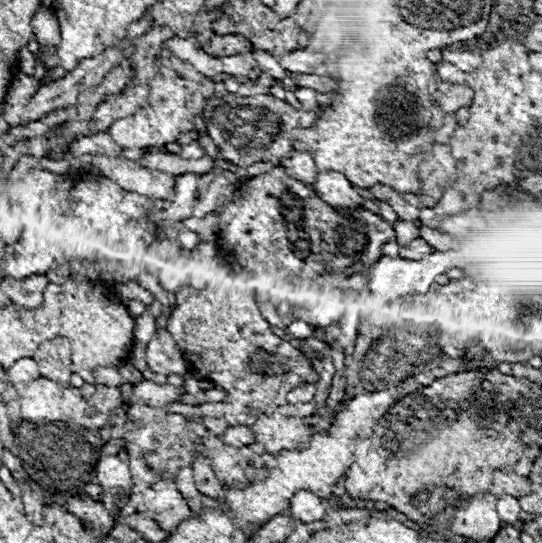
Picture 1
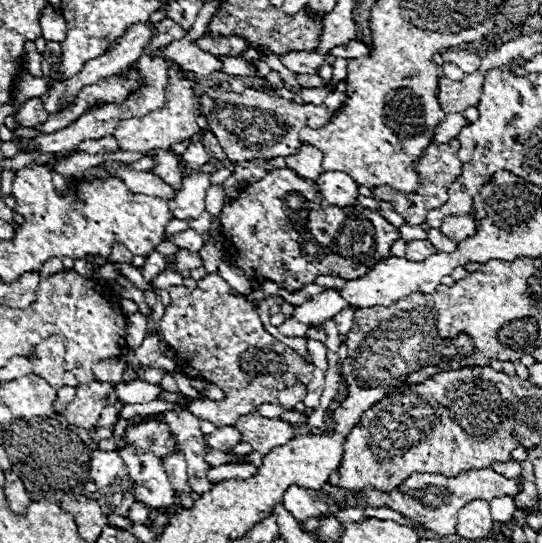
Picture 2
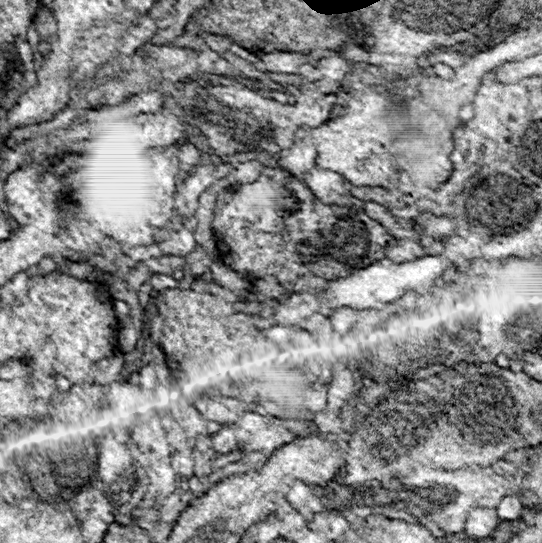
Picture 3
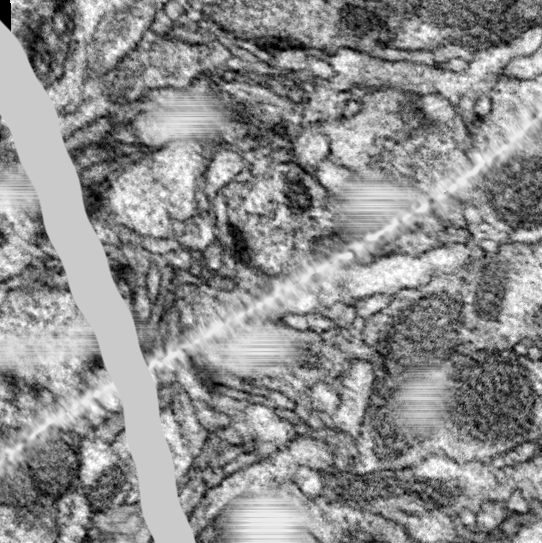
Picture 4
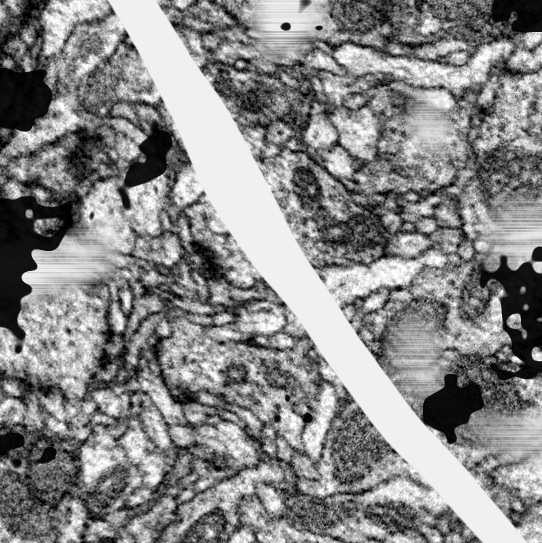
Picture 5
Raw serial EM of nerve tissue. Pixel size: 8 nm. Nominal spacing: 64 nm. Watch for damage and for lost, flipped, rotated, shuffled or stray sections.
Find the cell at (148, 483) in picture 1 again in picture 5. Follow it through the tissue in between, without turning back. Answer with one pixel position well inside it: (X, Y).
(142, 451)

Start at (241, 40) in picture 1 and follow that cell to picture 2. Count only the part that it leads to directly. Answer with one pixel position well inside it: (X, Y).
(232, 47)

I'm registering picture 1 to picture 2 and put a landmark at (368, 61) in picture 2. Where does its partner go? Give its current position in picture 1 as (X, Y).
(361, 59)

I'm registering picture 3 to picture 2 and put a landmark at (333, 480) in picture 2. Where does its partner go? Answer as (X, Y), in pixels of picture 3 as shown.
(340, 478)

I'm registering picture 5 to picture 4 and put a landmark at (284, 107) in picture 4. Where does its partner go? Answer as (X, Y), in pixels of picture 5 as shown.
(292, 97)

